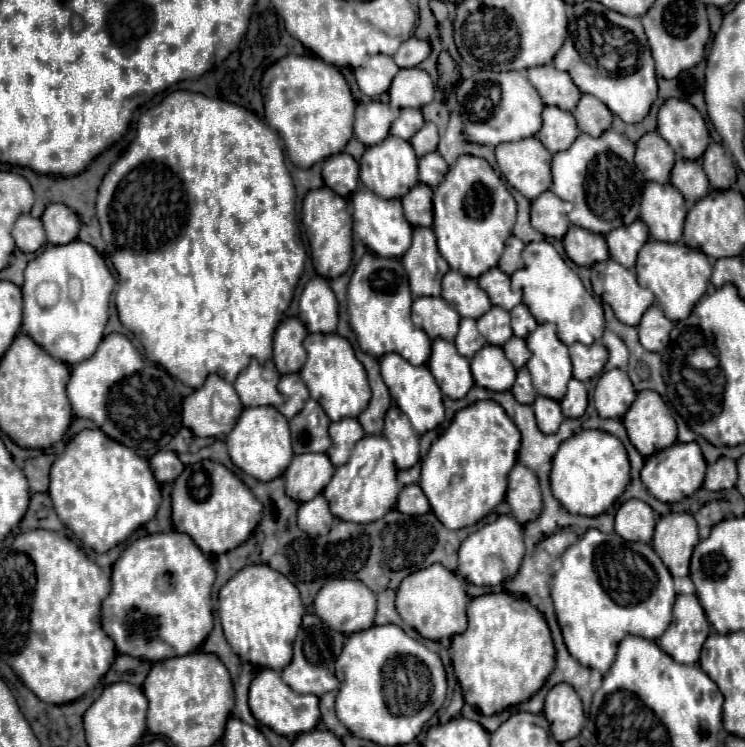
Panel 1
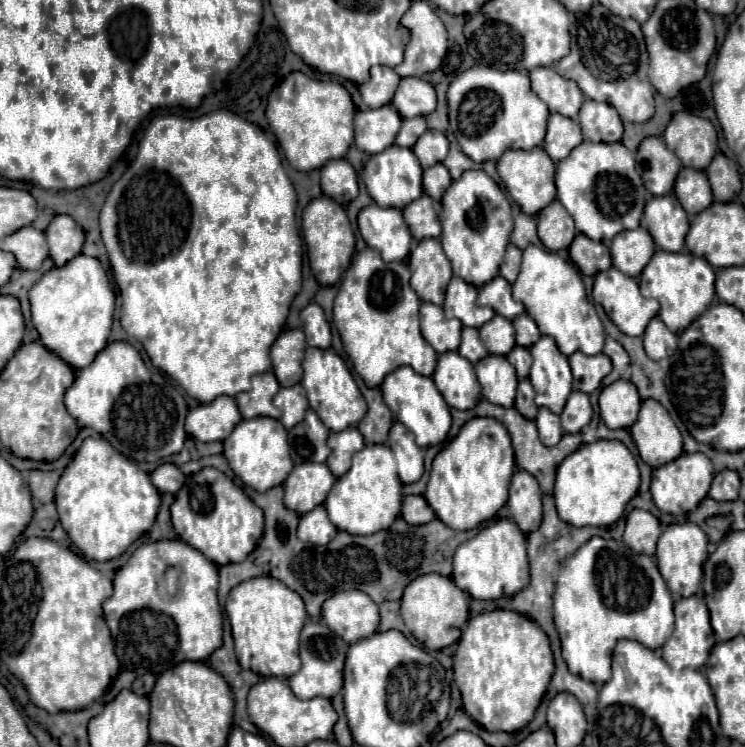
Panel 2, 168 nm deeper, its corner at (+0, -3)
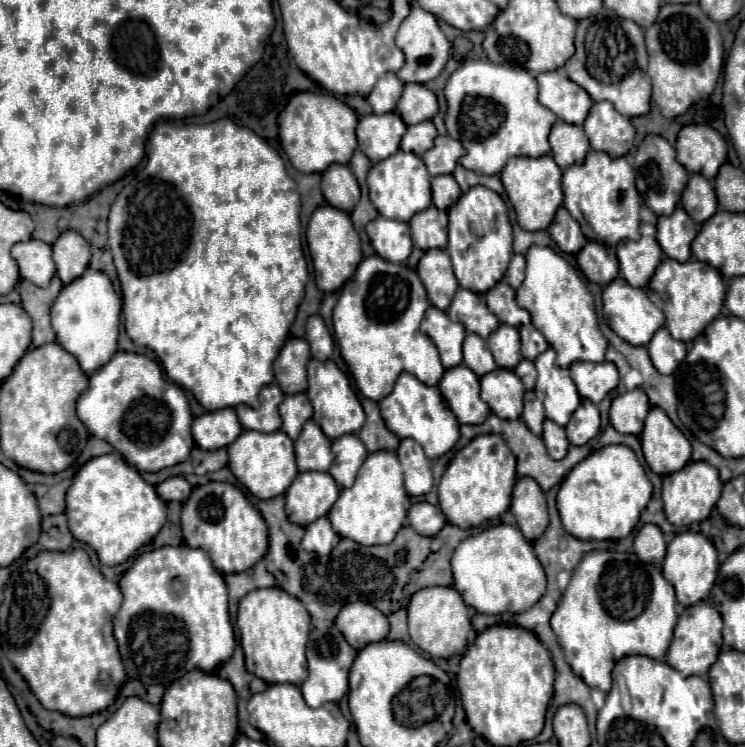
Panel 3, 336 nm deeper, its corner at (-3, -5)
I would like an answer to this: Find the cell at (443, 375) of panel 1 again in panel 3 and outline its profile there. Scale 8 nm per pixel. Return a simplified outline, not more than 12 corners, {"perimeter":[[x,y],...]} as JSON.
{"perimeter":[[446,369],[438,389],[460,423],[482,423],[478,375]]}

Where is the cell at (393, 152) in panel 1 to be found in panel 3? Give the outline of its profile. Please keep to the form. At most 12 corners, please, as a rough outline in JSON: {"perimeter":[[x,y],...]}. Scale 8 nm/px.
{"perimeter":[[414,153],[368,171],[382,217],[410,221],[432,203],[430,175]]}

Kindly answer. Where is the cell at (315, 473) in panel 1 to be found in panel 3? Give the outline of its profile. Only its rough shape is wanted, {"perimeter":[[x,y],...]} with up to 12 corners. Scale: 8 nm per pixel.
{"perimeter":[[298,473],[286,491],[288,519],[310,525],[340,487],[330,473]]}

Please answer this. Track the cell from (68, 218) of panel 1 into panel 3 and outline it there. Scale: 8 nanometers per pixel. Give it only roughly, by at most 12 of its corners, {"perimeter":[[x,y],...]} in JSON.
{"perimeter":[[64,231],[52,245],[62,283],[80,277],[90,243]]}

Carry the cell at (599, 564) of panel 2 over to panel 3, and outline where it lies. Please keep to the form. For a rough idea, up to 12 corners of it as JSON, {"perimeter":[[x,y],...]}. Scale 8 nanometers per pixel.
{"perimeter":[[590,551],[550,619],[608,693],[624,655],[662,659],[674,587],[634,553]]}

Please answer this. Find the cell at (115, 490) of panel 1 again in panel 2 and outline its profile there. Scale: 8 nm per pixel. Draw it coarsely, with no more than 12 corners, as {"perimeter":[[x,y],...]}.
{"perimeter":[[103,437],[83,441],[55,491],[87,561],[151,529],[161,494]]}

